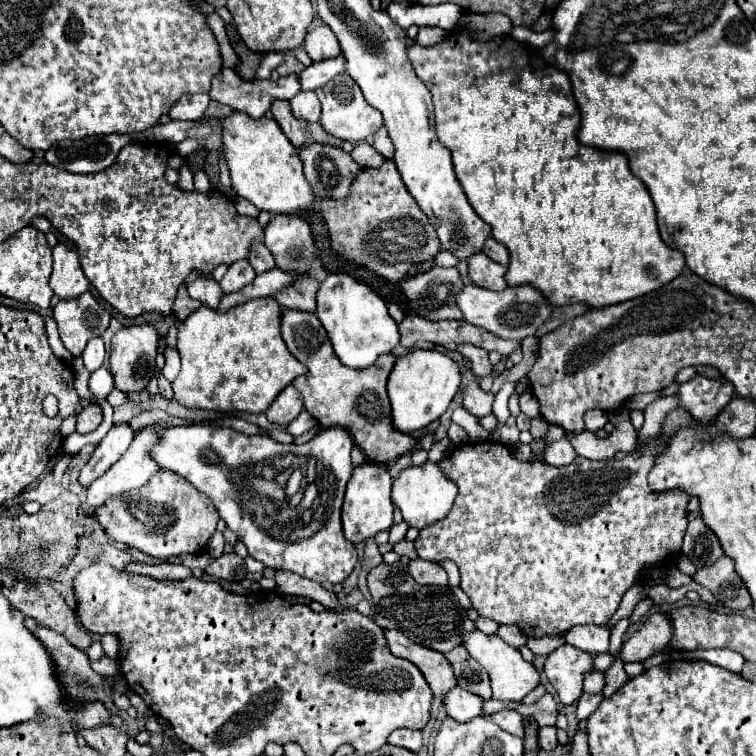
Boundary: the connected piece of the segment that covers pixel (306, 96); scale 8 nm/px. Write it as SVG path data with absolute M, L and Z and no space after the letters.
M299 92L289 100L289 104L295 118L301 118L307 122L319 122L319 100L315 92Z

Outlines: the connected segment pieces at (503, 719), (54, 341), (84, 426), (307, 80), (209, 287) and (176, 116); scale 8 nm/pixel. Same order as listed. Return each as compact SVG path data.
M503 710L499 714L493 714L491 716L493 722L497 720L501 728L505 728L505 731L508 731L519 738L523 738L523 718L517 714L517 712L511 712L511 710Z
M45 318L45 329L47 332L47 337L49 344L54 352L54 354L65 361L71 361L71 353L64 347L57 330L56 322L53 318Z
M89 404L81 408L81 412L77 414L77 432L79 434L93 432L99 424L101 424L101 408L97 404Z
M343 56L313 62L309 68L305 68L299 74L301 90L317 90L323 84L327 84L331 78L335 78L337 74L343 74L343 72L345 72L345 58Z
M197 278L189 284L189 296L199 300L201 304L209 306L209 308L217 308L221 302L221 286L217 284L217 280L211 278Z
M185 94L169 110L173 120L199 120L209 104L209 94Z

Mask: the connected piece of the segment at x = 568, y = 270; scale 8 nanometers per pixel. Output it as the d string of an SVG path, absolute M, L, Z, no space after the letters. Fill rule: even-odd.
M461 30L449 32L441 44L431 46L431 48L423 48L419 44L413 44L409 48L409 58L411 58L411 64L417 72L417 76L425 82L425 86L433 94L437 136L439 136L439 142L443 146L447 146L453 154L455 174L457 174L457 178L459 178L459 182L461 182L461 186L469 198L469 204L491 226L491 236L497 242L505 244L509 250L511 258L509 258L509 268L505 272L505 280L509 286L529 284L533 288L537 288L541 294L545 294L549 306L553 306L553 308L565 306L565 304L577 304L577 302L583 302L591 308L605 308L605 306L627 302L627 300L633 300L641 294L653 292L653 290L669 284L673 278L677 278L677 274L681 274L681 270L685 268L685 258L679 250L665 246L665 242L661 240L653 200L651 200L645 184L637 176L631 174L625 154L603 152L603 150L579 144L577 130L579 130L581 116L579 116L577 102L571 94L571 82L569 82L565 72L561 72L557 68L545 68L541 72L541 76L537 76L529 66L529 60L531 60L531 48L529 46L519 44L511 36L499 36L499 38L493 38L491 42L477 42L477 40L471 40L469 34L465 34Z

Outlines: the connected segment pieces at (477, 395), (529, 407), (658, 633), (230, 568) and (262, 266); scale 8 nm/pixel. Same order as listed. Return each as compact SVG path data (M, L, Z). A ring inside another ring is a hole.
M475 381L463 388L463 408L477 418L491 414L493 399L493 393L483 391Z
M531 391L520 395L519 408L522 413L533 419L539 415L539 403Z
M651 614L643 626L621 646L623 662L643 662L645 658L661 652L671 640L671 624L665 614Z
M233 552L233 554L221 554L219 558L215 558L203 572L217 580L235 580L235 570L241 566L243 566L243 558Z
M253 242L251 246L251 252L249 252L249 264L253 266L253 270L259 274L259 272L265 272L265 270L271 270L275 268L275 260L271 256L271 252L265 248L263 242Z

